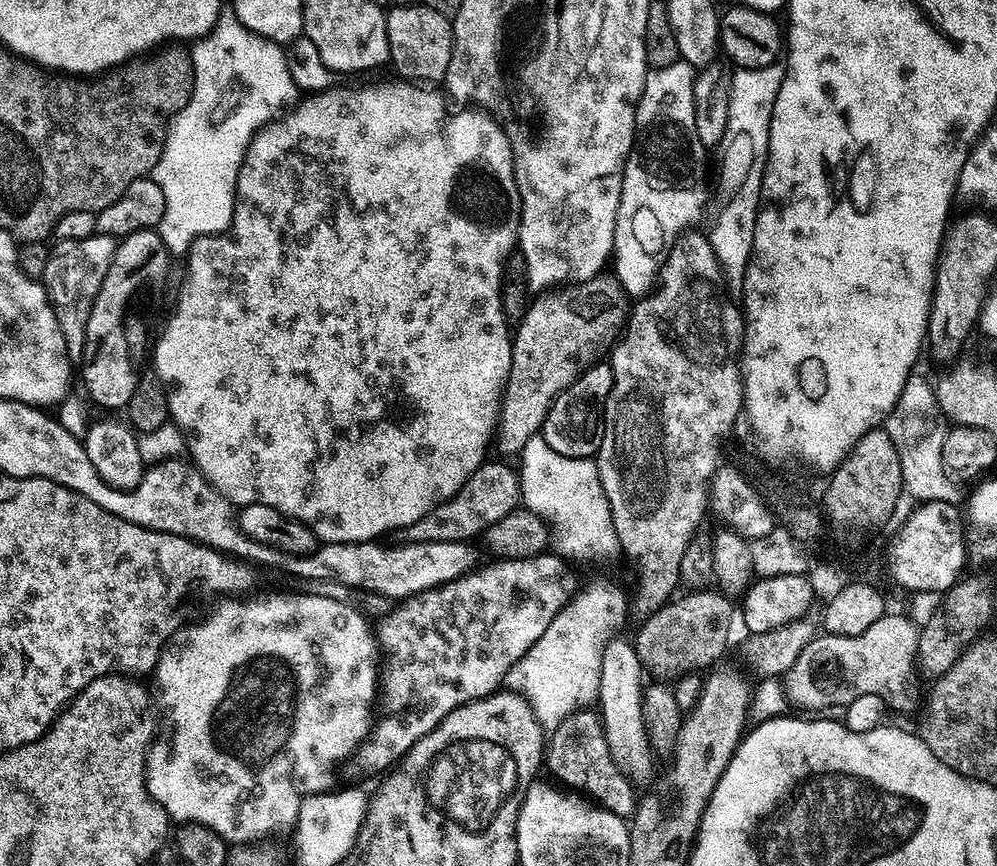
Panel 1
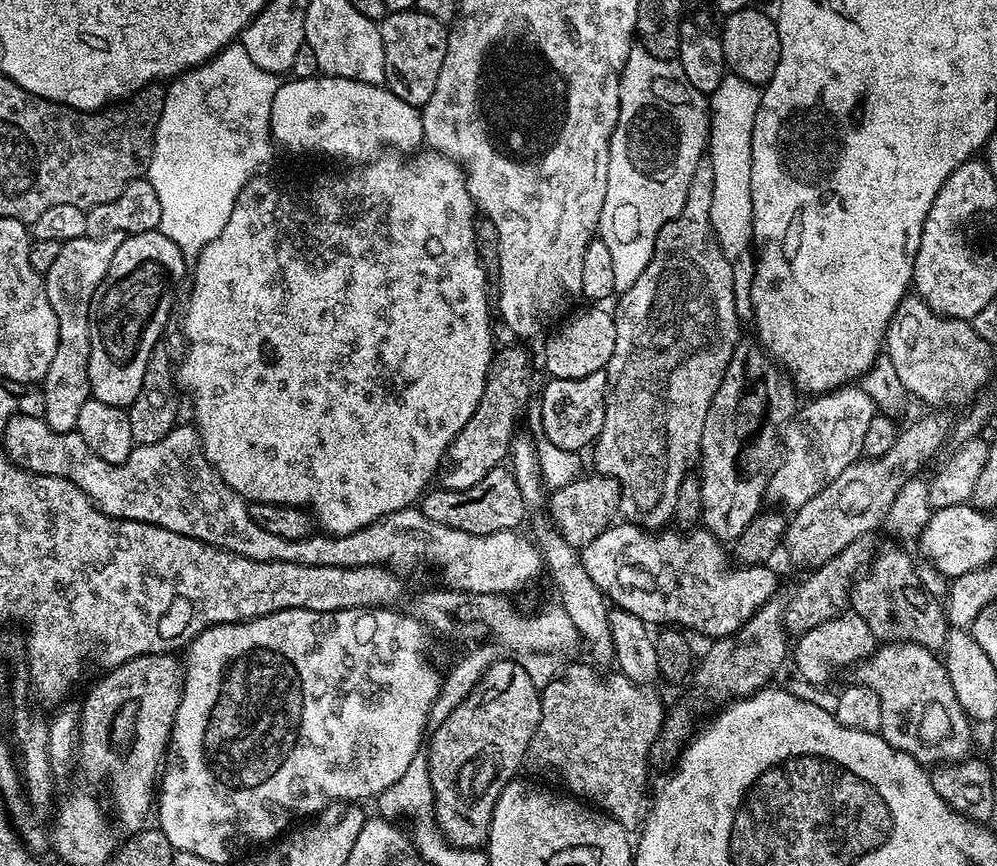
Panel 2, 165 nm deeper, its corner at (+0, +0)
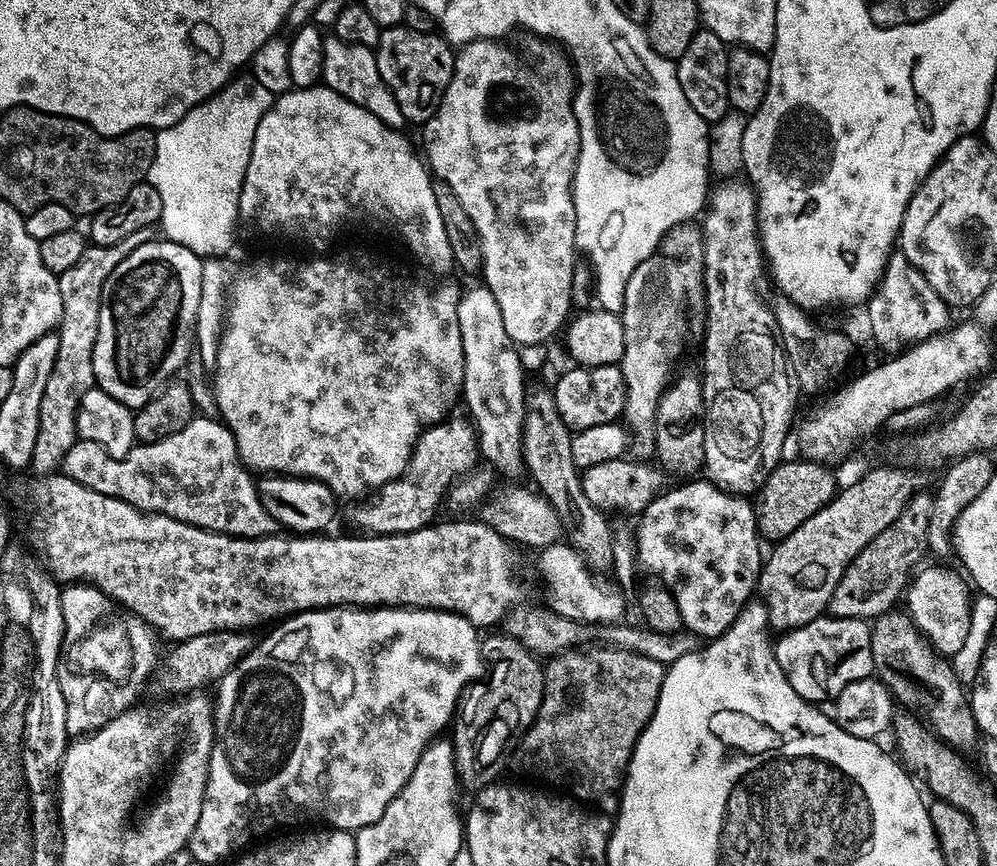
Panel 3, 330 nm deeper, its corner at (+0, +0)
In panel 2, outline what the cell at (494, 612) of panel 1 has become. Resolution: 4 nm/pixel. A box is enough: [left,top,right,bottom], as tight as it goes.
[579,522,777,638]

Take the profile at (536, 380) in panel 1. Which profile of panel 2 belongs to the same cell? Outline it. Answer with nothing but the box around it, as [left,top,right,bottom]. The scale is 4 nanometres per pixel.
[442,348,532,490]

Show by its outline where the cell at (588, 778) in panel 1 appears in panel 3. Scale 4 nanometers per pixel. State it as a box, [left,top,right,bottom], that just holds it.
[515,646,665,813]

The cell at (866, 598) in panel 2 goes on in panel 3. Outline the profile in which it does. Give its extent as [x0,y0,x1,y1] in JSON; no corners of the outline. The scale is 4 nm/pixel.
[871,610,978,754]

